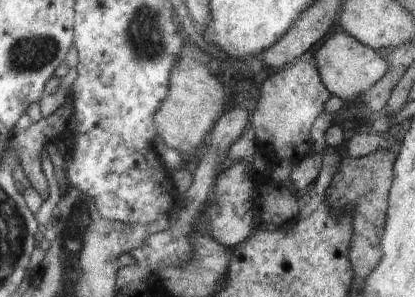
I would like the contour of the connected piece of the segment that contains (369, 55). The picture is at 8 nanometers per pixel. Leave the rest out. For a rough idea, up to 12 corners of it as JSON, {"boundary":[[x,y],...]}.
{"boundary":[[337,29],[318,49],[324,86],[342,100],[386,78],[381,52]]}

